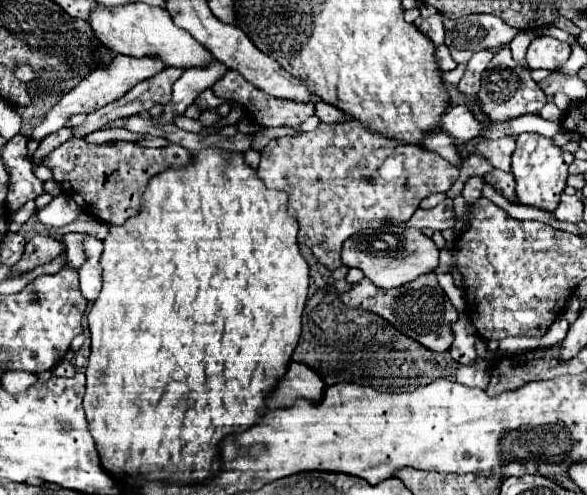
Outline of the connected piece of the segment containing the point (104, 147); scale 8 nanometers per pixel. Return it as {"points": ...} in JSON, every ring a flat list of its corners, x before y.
{"points":[[70,138,44,158,66,196,70,196,88,216,106,224,124,224,140,210,142,192,150,178,166,168,184,168,192,162,192,152,178,144,166,148,144,148,134,142,88,144,82,138]]}

